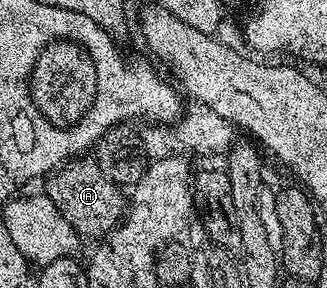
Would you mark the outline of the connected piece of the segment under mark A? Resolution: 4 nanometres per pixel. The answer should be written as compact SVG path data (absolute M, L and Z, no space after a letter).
M75 156L63 163L58 170L46 175L45 192L55 207L69 220L80 239L102 240L122 223L125 217L125 194L116 182L109 180L105 172L91 156Z

